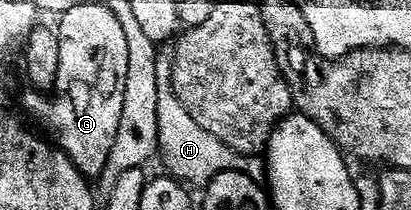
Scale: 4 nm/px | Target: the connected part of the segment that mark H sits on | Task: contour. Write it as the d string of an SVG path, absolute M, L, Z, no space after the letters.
M164 45L157 50L156 60L158 61L158 141L160 149L159 158L164 158L168 166L167 174L181 184L201 183L207 185L214 177L218 177L227 171L240 171L250 178L260 181L266 175L266 163L263 158L255 155L239 155L234 153L218 137L210 137L190 113L186 113L186 105L178 101L178 93L174 93L174 57L176 56L175 46Z

